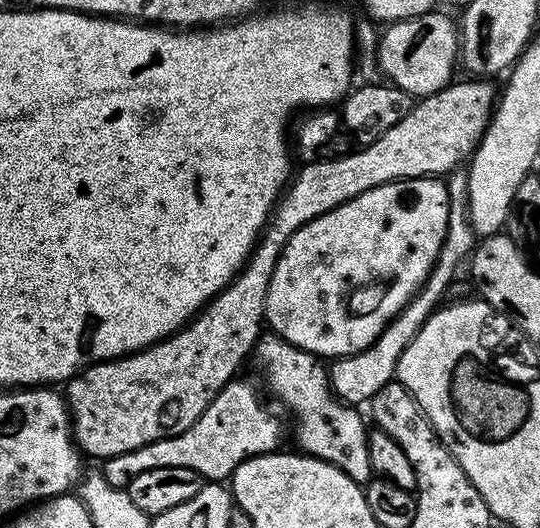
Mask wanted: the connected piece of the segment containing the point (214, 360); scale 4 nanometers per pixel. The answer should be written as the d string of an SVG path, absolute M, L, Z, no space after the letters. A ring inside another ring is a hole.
M464 78L450 82L435 94L422 96L414 103L413 109L403 118L403 122L395 122L387 134L383 134L375 142L358 147L358 152L346 151L332 158L318 158L312 162L302 163L277 202L269 223L261 233L260 241L253 250L252 256L245 261L239 275L230 282L217 296L213 297L185 327L130 356L118 356L116 360L94 362L80 374L68 381L67 403L69 419L73 430L73 439L86 457L101 456L108 458L118 456L127 450L135 450L139 446L147 446L159 438L167 438L173 434L183 434L187 426L191 426L211 406L211 402L219 394L221 387L238 375L237 367L252 353L259 335L257 327L263 324L265 299L271 282L271 274L275 274L275 266L281 257L281 251L287 242L304 224L317 216L335 210L343 202L351 198L359 198L367 190L375 186L390 184L396 180L414 180L420 176L444 177L454 170L460 169L477 151L477 146L485 135L485 129L493 115L495 107L495 88L485 78Z

